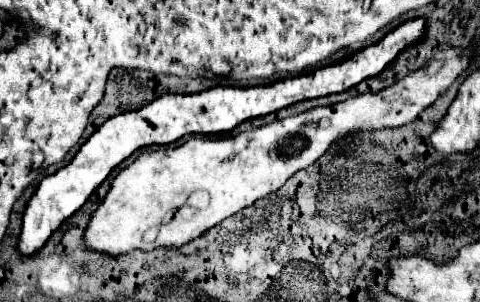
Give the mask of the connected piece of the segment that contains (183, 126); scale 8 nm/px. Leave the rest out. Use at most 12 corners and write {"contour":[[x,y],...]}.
{"contour":[[413,18],[381,42],[267,86],[163,94],[109,118],[27,204],[35,254],[135,150],[221,134],[345,92],[423,40]]}

